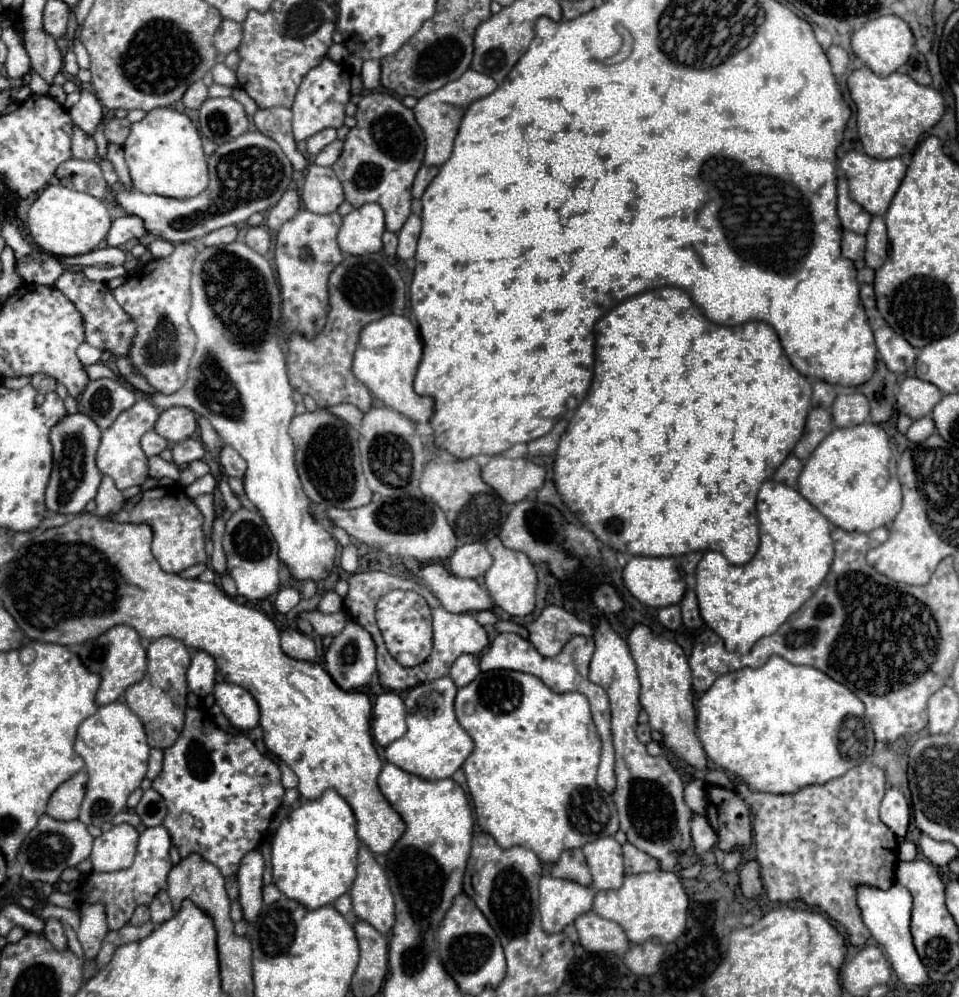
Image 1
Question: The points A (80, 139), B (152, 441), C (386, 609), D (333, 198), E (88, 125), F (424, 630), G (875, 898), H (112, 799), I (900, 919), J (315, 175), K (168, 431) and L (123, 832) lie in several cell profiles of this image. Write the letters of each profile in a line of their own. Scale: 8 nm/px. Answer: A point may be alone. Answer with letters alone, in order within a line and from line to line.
A
B
C F
D J
E
G I
H
K
L

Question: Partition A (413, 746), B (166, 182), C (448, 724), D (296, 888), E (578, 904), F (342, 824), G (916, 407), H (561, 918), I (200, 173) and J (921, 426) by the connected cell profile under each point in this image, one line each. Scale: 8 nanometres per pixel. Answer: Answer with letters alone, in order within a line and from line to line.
A C
B I
D F
E H
G
J

